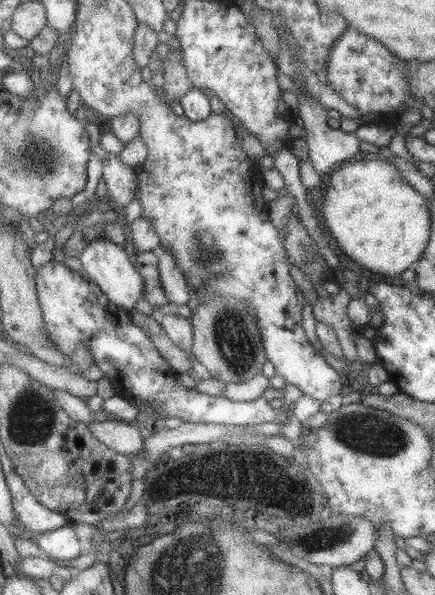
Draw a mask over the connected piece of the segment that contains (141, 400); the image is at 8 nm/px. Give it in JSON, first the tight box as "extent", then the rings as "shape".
{"extent":[35,259,288,427],"shape":[[[51,259],[35,270],[35,288],[37,300],[43,313],[44,331],[52,343],[63,353],[65,357],[70,356],[77,346],[84,346],[92,355],[92,362],[96,364],[102,372],[116,394],[128,400],[139,411],[145,411],[152,419],[160,425],[161,421],[178,417],[184,422],[234,425],[249,427],[258,425],[266,421],[276,422],[280,427],[286,423],[288,413],[286,410],[273,409],[266,400],[262,398],[249,402],[238,402],[228,400],[222,396],[210,396],[208,394],[196,392],[194,388],[184,388],[177,380],[178,372],[170,367],[158,350],[148,340],[148,335],[134,325],[129,318],[129,310],[112,305],[100,288],[86,279],[78,271],[71,270],[62,264]]]}

